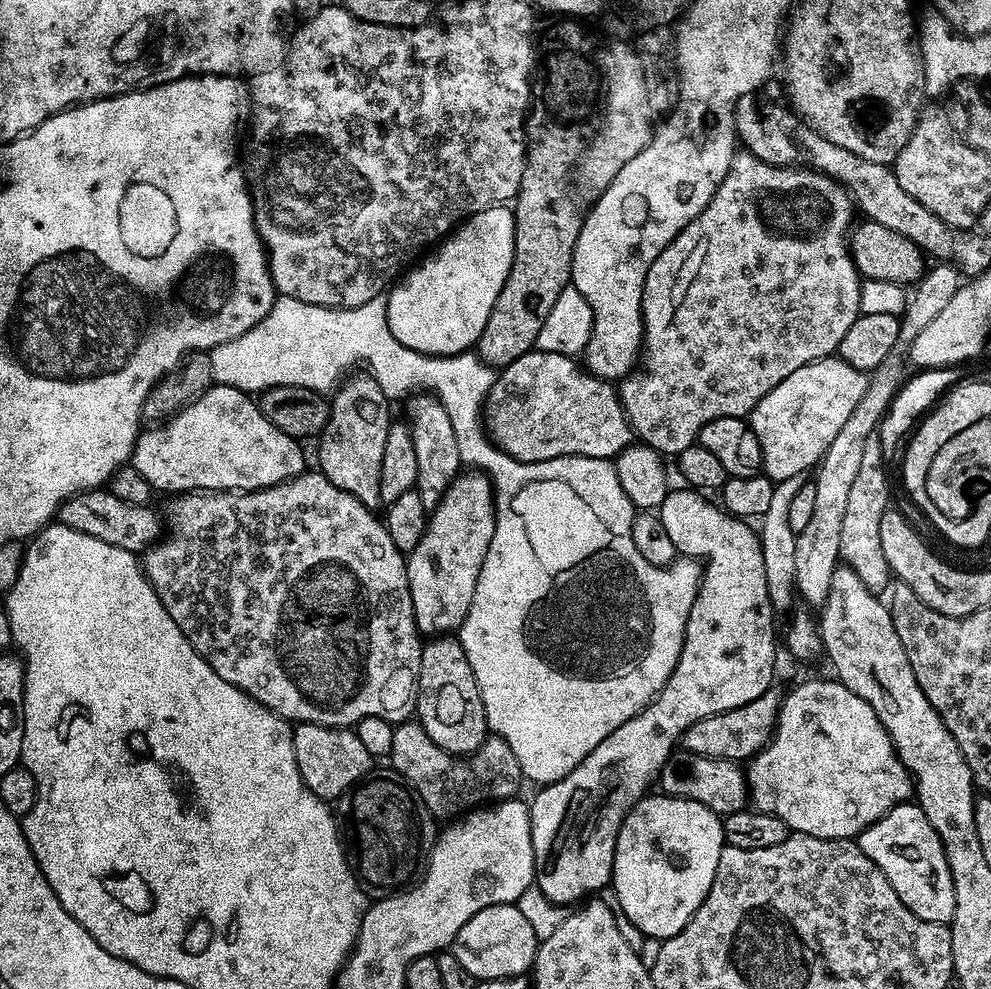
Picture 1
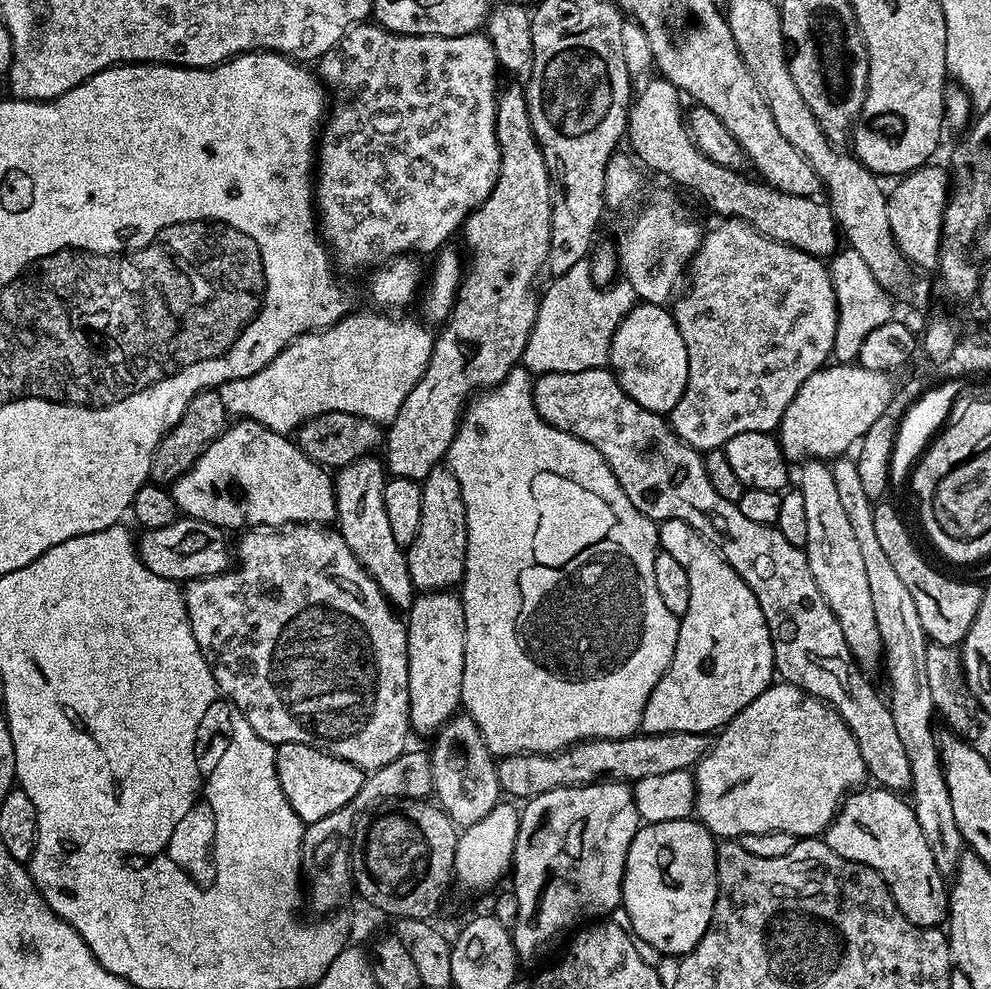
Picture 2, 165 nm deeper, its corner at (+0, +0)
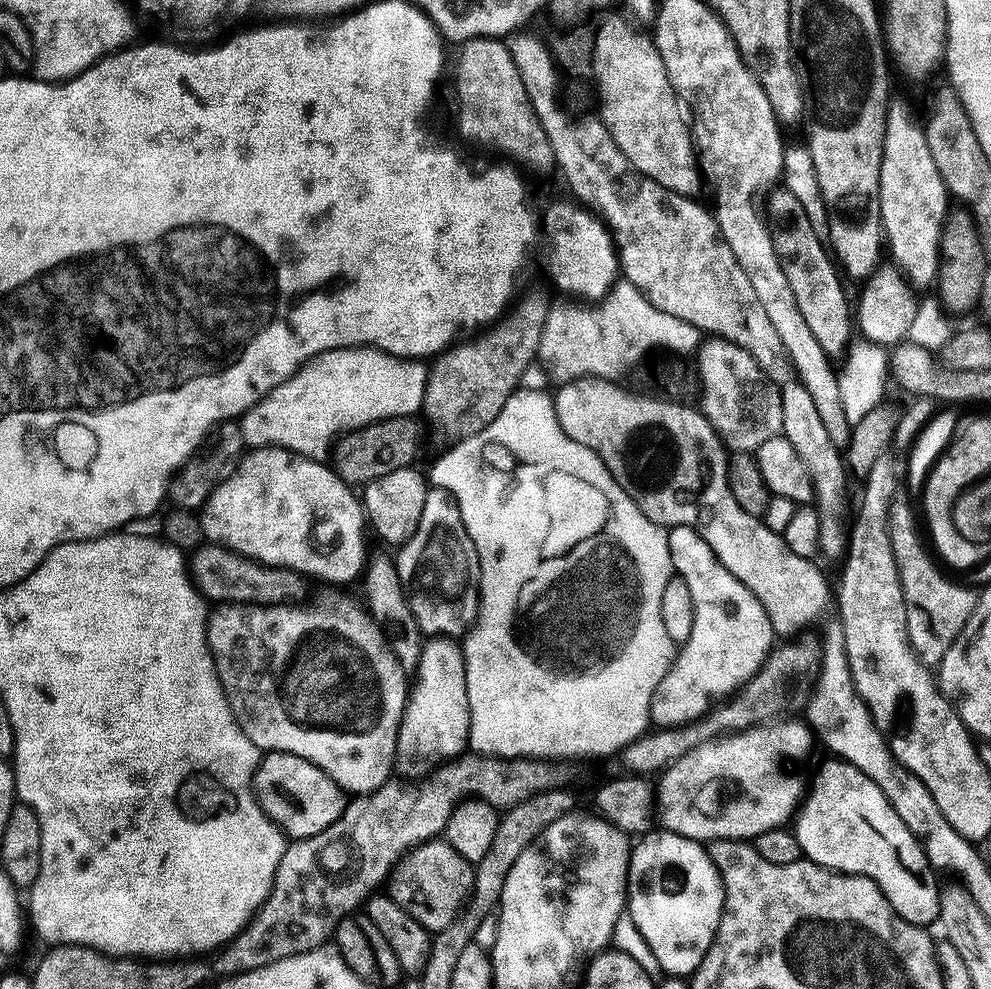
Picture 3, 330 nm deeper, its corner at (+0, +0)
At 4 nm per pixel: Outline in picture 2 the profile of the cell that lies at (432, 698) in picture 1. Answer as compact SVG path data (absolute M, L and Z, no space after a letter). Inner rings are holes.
M454 714L450 717L441 728L436 729L434 739L436 741L433 742L432 748L430 747L430 759L435 803L443 808L444 813L451 818L457 829L463 830L474 826L474 822L480 822L486 814L490 814L490 810L496 804L501 803L502 793L496 773L497 761L482 738L482 730L478 730L472 717L467 714Z

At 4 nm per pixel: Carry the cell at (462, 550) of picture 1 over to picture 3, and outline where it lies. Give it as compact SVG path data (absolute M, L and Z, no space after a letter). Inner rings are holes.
M432 640L421 650L414 675L416 682L411 683L396 739L394 768L404 776L427 777L468 748L470 702L466 694L466 666L461 647L452 644L455 643Z

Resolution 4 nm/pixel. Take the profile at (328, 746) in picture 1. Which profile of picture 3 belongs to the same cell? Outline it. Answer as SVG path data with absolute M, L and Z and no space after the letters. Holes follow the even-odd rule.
M264 752L256 765L256 773L252 775L252 790L261 810L268 815L268 819L292 840L310 838L326 826L333 824L344 812L346 794L335 784L322 769L314 766L306 758L298 758L298 754L289 752Z

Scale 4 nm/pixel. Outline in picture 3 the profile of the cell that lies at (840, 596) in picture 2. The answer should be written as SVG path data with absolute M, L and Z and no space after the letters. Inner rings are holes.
M793 382L787 389L783 389L780 401L782 402L782 418L784 419L784 430L782 435L790 442L790 446L794 446L794 450L798 450L798 454L812 475L812 481L816 486L815 499L821 500L824 504L836 504L840 500L840 494L844 486L844 476L846 477L846 460L842 455L841 449L830 438L830 434L826 434L826 426L822 424L822 418L818 418L818 409L814 407L814 402L810 402L810 394L805 390L804 385L799 382Z

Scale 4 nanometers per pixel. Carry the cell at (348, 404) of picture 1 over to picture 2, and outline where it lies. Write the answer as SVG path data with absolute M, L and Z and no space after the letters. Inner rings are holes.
M372 454L359 456L345 468L339 469L334 476L336 490L334 524L346 546L350 546L354 558L358 558L360 565L367 570L393 609L407 610L412 607L414 589L405 549L395 540L390 530L390 522L387 520L384 505L385 479L385 465Z

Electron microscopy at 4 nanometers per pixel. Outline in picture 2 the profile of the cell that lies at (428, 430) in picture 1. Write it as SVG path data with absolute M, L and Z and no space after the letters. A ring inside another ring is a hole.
M437 466L430 470L420 489L422 490L422 522L418 522L418 534L414 542L406 548L412 587L426 592L448 590L459 585L464 579L468 527L462 490L458 486L458 478L454 478L452 469L447 466Z

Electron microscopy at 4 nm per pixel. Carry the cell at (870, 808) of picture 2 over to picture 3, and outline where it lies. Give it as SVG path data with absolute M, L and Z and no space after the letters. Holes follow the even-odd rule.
M839 758L828 761L816 772L812 789L807 789L794 816L794 835L801 853L815 864L834 872L849 872L873 880L886 894L896 915L908 924L935 925L940 914L937 873L926 858L924 846L898 818L882 790L862 770Z

